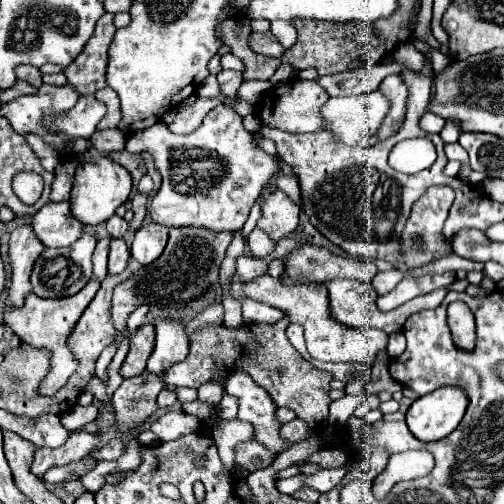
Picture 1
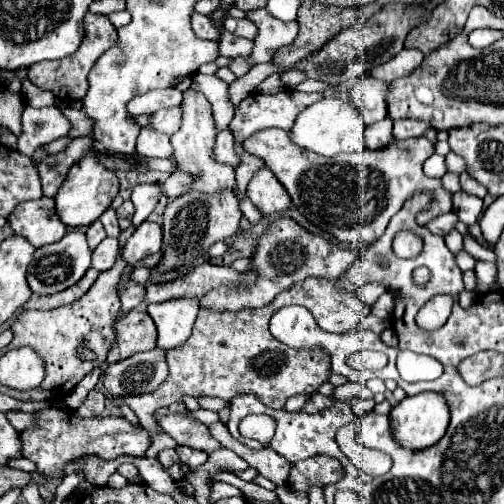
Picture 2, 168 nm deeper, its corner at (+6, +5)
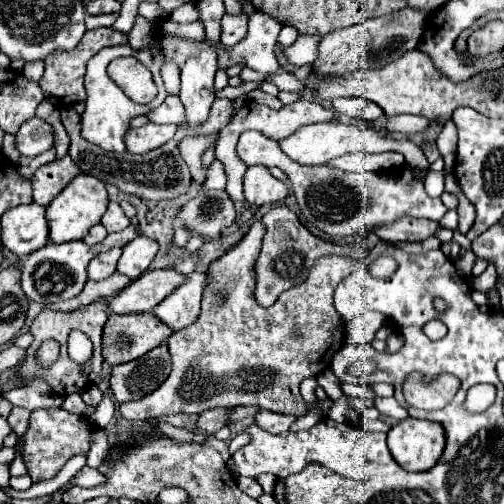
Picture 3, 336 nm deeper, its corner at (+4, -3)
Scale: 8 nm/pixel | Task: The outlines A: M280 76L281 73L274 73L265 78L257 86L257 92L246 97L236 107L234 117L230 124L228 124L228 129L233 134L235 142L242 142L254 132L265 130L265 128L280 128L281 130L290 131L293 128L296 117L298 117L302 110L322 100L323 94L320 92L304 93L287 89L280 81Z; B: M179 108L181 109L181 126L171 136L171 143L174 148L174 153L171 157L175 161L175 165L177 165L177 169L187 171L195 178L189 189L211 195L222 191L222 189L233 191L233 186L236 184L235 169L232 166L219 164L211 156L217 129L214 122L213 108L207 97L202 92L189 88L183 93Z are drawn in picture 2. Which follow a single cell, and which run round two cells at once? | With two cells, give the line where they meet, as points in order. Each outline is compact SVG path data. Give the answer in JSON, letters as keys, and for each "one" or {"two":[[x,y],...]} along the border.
{"A":{"two":[[286,89],[271,94],[257,91]]},"B":"one"}

